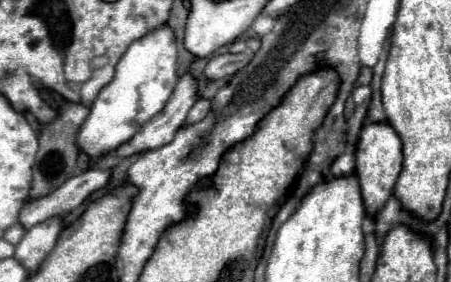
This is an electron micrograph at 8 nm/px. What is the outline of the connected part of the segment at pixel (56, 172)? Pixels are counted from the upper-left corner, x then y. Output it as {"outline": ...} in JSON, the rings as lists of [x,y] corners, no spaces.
{"outline":[[[66,103],[64,107],[58,109],[58,119],[52,121],[50,125],[42,127],[42,135],[40,135],[40,149],[32,167],[32,189],[30,195],[26,197],[26,201],[34,201],[38,197],[44,197],[52,191],[56,191],[66,179],[70,179],[76,173],[76,155],[78,155],[78,129],[80,125],[86,121],[88,117],[88,109],[82,105],[74,105],[74,103]]]}

